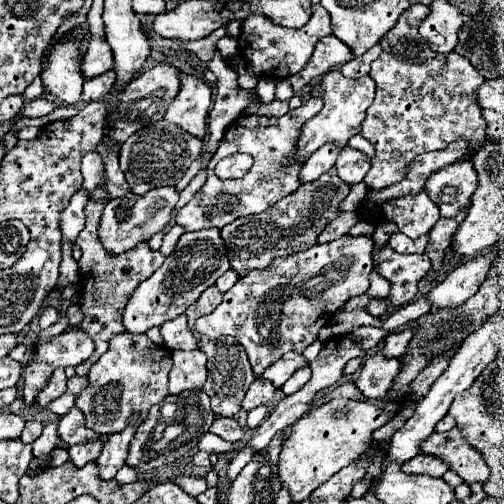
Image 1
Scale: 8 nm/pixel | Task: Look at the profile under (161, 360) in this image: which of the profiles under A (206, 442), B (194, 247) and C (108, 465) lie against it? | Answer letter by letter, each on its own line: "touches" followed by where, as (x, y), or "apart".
A: apart
B: touches (135, 333)
C: touches (121, 429)

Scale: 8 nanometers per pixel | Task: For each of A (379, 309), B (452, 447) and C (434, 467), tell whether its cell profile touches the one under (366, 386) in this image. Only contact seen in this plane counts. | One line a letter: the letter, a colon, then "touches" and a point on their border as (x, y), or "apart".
A: apart
B: apart
C: apart

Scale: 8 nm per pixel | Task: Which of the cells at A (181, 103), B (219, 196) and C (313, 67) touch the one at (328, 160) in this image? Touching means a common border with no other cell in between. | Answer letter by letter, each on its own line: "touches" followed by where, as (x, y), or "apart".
A: apart
B: touches (299, 173)
C: apart

